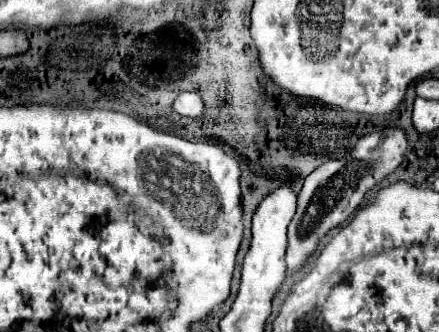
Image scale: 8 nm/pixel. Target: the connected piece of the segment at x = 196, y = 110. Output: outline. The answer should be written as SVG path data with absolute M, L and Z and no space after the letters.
M180 93L174 103L172 103L172 109L180 115L186 115L186 117L202 117L204 113L204 103L200 99L198 93Z

